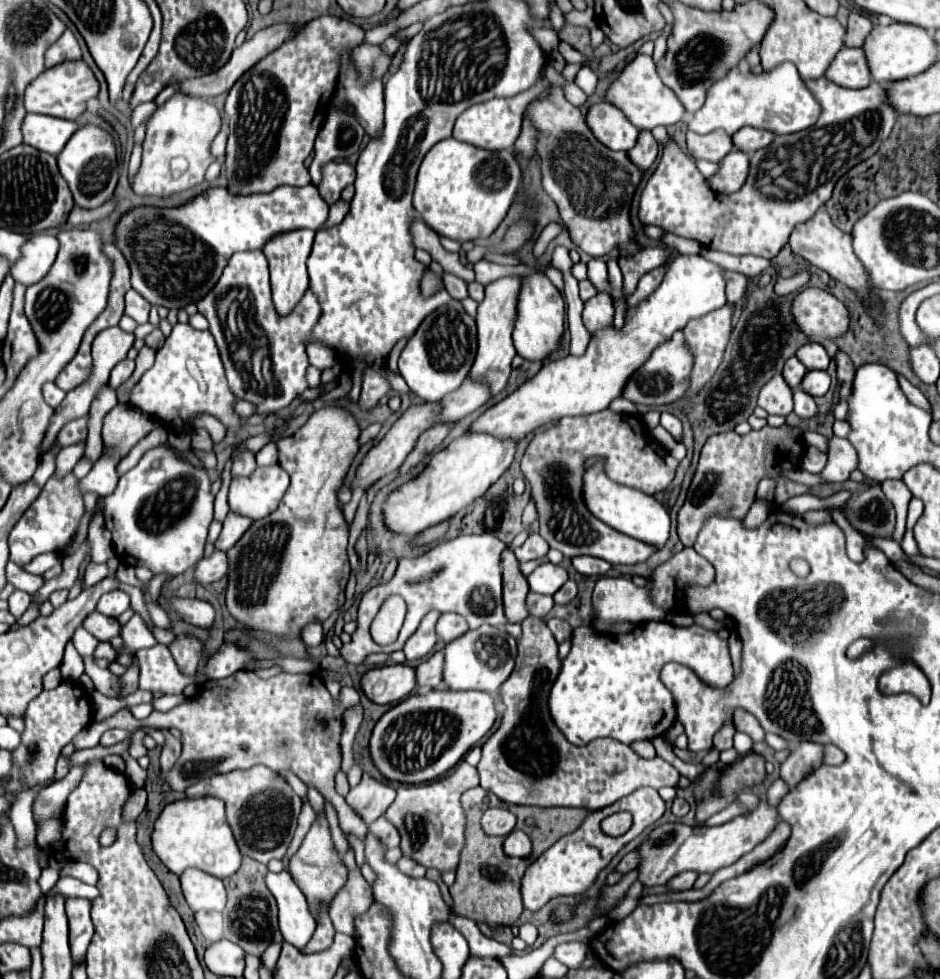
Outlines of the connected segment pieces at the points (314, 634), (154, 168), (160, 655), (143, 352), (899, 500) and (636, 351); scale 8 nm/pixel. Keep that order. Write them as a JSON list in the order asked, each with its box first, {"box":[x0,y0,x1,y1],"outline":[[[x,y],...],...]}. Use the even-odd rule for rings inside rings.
[{"box":[303,625,323,647],"outline":[[[307,625],[303,629],[303,643],[307,647],[317,647],[323,641],[323,627],[321,625]]]},{"box":[133,93,221,197],"outline":[[[175,93],[165,101],[147,123],[147,137],[143,143],[143,163],[133,181],[133,191],[143,197],[171,197],[205,181],[207,167],[215,161],[211,143],[221,127],[221,113],[203,97]]]},{"box":[135,645,195,695],"outline":[[[155,645],[148,649],[141,649],[135,653],[139,657],[141,675],[139,675],[139,689],[163,695],[177,695],[185,689],[185,685],[195,683],[195,677],[185,677],[179,673],[171,651],[165,645]]]},{"box":[133,345,156,381],"outline":[[[146,345],[140,349],[137,359],[135,359],[135,361],[137,361],[137,369],[135,369],[135,373],[133,373],[133,379],[135,379],[135,381],[141,379],[141,373],[143,373],[143,371],[147,371],[147,369],[151,368],[153,361],[155,361],[155,355],[156,350]]]},{"box":[881,479,911,543],"outline":[[[887,479],[881,483],[883,493],[887,495],[887,499],[895,505],[897,511],[897,525],[895,525],[895,533],[893,533],[893,541],[901,543],[903,535],[905,535],[905,517],[907,517],[907,505],[911,501],[911,491],[907,489],[907,485],[901,479]]]},{"box":[471,255,725,441],"outline":[[[679,255],[663,283],[641,301],[635,309],[629,309],[623,331],[605,329],[603,333],[591,335],[589,347],[581,357],[565,357],[563,361],[547,363],[541,371],[523,383],[515,393],[489,407],[473,425],[471,431],[491,433],[495,437],[511,437],[521,441],[529,431],[557,421],[565,415],[587,415],[607,409],[607,405],[617,399],[623,385],[635,369],[649,359],[651,351],[667,341],[677,329],[683,329],[687,321],[697,319],[709,311],[723,307],[725,301],[725,277],[723,267],[707,261],[701,255]]]}]

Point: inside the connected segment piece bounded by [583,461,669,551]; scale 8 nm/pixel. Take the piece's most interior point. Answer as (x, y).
(630, 511)

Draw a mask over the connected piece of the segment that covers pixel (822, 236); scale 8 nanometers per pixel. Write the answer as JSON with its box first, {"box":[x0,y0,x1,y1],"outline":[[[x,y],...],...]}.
{"box":[789,209,875,309],"outline":[[[819,209],[819,213],[815,213],[815,217],[811,217],[811,219],[799,223],[799,225],[793,229],[793,233],[791,233],[791,237],[789,237],[789,247],[791,247],[791,251],[793,251],[795,255],[803,257],[803,259],[809,261],[811,265],[815,265],[815,267],[819,267],[819,269],[823,269],[823,271],[827,271],[833,279],[837,279],[837,281],[841,281],[843,285],[847,285],[849,289],[857,291],[861,297],[865,297],[865,299],[869,301],[869,307],[875,309],[873,301],[869,299],[869,289],[871,289],[871,285],[869,285],[869,281],[867,281],[867,271],[863,269],[863,265],[859,263],[859,259],[857,259],[855,253],[853,253],[851,235],[839,231],[839,229],[831,223],[829,213],[827,213],[825,209]]]}

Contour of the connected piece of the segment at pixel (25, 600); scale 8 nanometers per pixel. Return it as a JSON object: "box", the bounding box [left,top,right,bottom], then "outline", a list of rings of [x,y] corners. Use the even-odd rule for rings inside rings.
{"box":[9,591,31,619],"outline":[[[13,591],[9,597],[9,611],[19,619],[31,603],[31,595],[25,591]]]}

